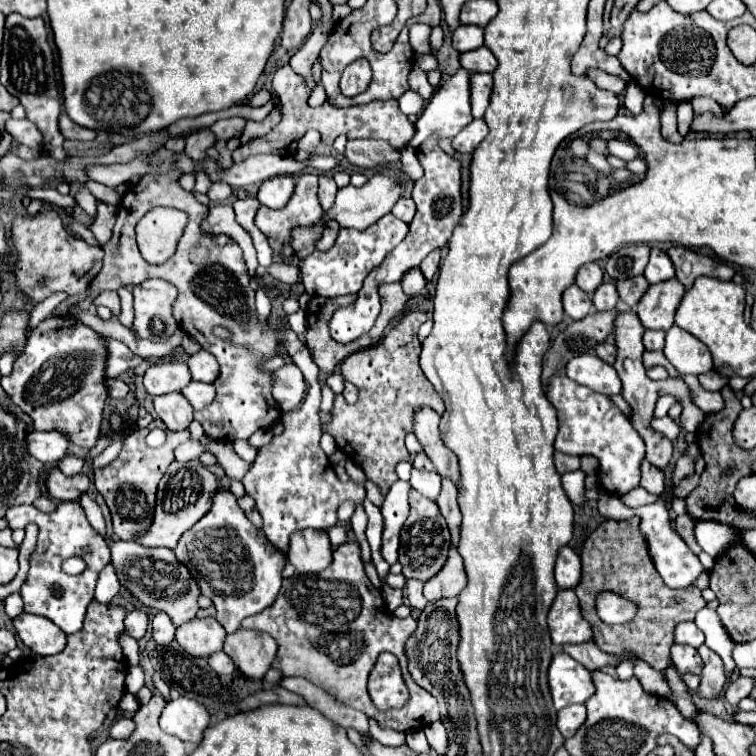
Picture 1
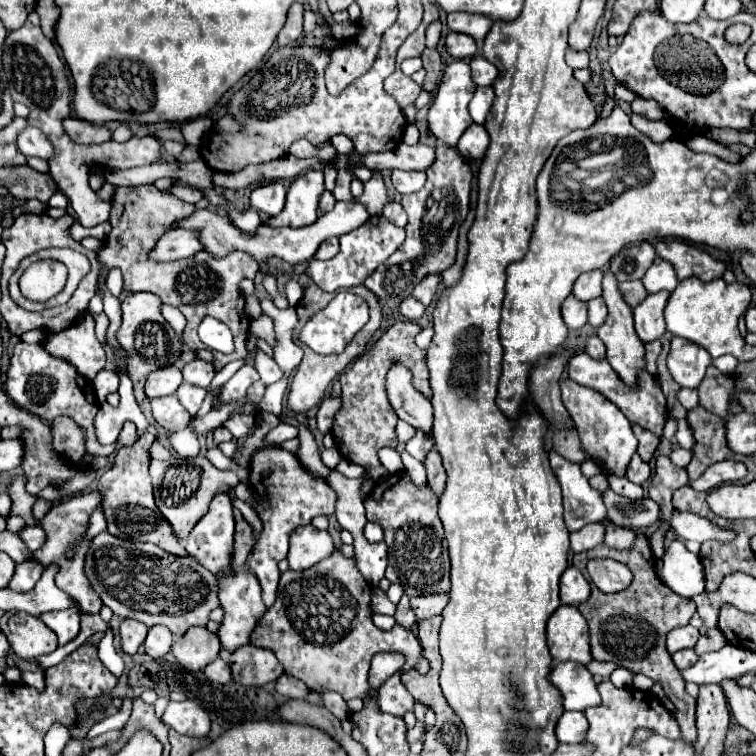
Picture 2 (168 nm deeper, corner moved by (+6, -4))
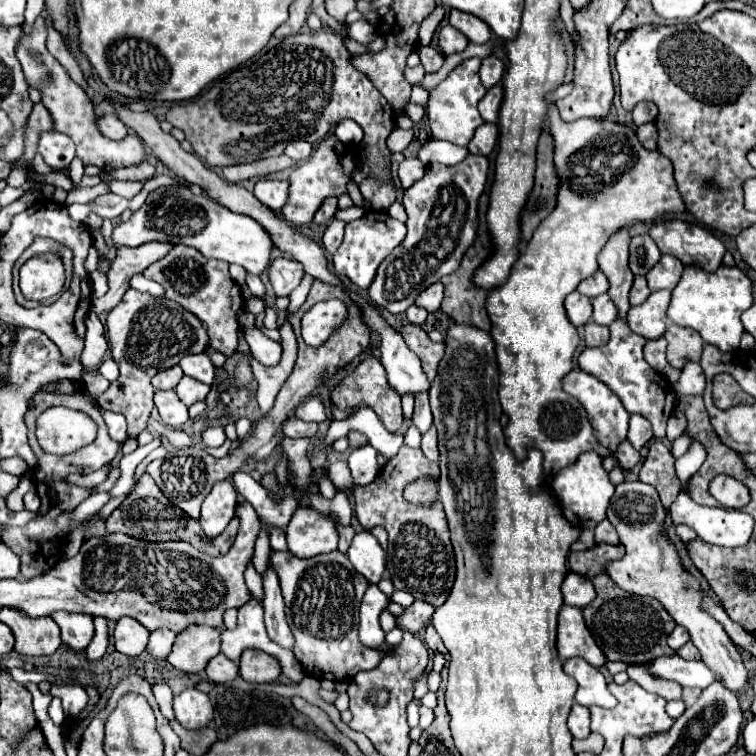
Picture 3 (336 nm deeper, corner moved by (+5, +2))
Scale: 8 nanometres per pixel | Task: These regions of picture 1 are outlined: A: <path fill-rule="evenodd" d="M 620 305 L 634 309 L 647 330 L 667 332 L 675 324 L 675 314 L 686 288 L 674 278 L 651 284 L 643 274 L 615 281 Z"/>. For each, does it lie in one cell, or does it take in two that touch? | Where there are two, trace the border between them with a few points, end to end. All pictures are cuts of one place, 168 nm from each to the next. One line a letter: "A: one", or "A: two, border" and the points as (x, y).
A: two, border (651, 284), (647, 287), (634, 308)

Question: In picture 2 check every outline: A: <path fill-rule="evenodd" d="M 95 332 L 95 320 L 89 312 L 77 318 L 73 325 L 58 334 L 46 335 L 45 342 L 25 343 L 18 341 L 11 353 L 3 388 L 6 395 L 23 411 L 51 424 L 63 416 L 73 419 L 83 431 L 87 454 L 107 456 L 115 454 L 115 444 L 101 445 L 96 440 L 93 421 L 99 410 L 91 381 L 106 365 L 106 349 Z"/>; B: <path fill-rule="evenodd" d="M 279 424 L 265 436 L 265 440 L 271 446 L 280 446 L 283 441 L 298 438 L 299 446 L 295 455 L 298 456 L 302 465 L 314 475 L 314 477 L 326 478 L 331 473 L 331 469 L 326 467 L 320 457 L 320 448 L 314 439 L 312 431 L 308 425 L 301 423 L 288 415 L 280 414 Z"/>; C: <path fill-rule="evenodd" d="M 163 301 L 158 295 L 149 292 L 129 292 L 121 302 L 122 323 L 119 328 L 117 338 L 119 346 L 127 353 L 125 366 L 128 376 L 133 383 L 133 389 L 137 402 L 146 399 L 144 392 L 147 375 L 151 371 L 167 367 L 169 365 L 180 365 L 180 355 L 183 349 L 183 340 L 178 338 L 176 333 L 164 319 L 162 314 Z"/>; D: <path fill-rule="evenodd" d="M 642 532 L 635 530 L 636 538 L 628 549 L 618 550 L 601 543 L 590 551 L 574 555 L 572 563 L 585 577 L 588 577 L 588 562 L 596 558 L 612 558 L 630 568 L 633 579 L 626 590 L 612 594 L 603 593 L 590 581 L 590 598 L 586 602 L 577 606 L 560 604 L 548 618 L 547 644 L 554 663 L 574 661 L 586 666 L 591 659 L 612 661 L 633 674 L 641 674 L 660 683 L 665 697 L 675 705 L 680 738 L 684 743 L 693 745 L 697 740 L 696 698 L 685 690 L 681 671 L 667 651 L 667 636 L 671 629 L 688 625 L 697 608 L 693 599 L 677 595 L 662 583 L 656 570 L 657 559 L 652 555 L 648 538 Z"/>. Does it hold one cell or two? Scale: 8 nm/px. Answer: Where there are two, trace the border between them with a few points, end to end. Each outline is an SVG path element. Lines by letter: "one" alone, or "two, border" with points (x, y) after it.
A: two, border (43, 342), (42, 345), (50, 353), (56, 357), (64, 358), (90, 381)
B: two, border (279, 422), (295, 426), (297, 428), (297, 437)
C: one
D: two, border (577, 605), (587, 624), (588, 643), (590, 654), (593, 658)

